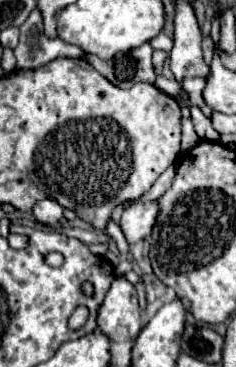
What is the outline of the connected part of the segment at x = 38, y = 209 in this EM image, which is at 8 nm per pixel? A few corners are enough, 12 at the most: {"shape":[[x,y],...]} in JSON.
{"shape":[[45,198],[33,206],[41,224],[53,226],[63,218],[63,208]]}

